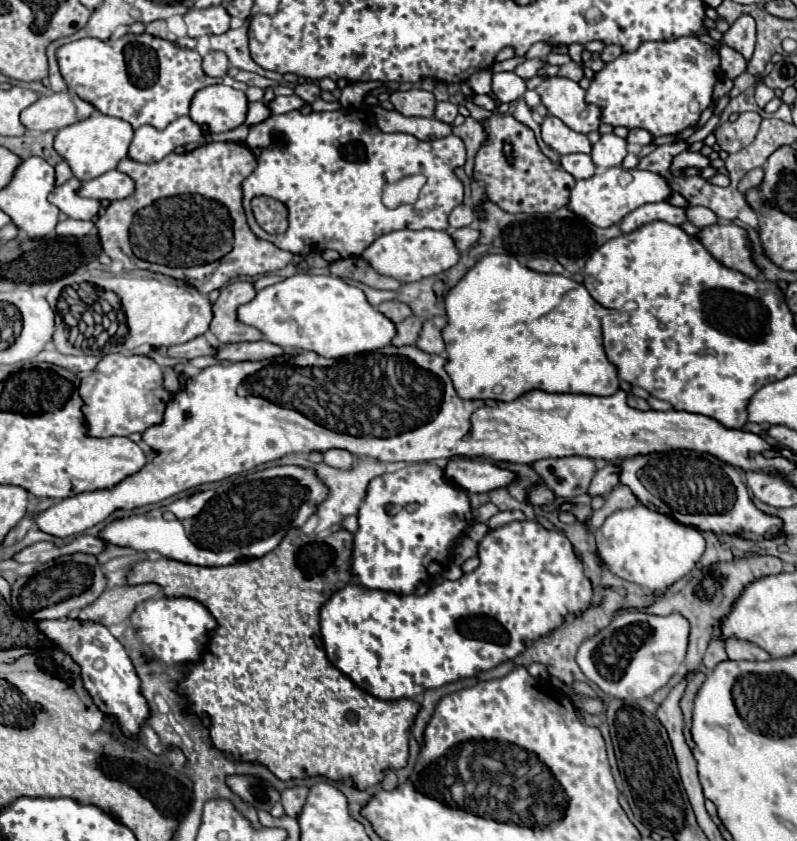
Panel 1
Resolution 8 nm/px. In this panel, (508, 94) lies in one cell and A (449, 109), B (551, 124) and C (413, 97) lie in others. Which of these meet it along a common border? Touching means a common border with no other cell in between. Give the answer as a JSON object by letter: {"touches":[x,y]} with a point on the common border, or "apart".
{"A":"apart","B":"apart","C":"apart"}

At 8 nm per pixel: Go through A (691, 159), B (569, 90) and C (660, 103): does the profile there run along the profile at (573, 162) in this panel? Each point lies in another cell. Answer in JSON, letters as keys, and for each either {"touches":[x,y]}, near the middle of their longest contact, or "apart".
{"A":"apart","B":"apart","C":"apart"}

